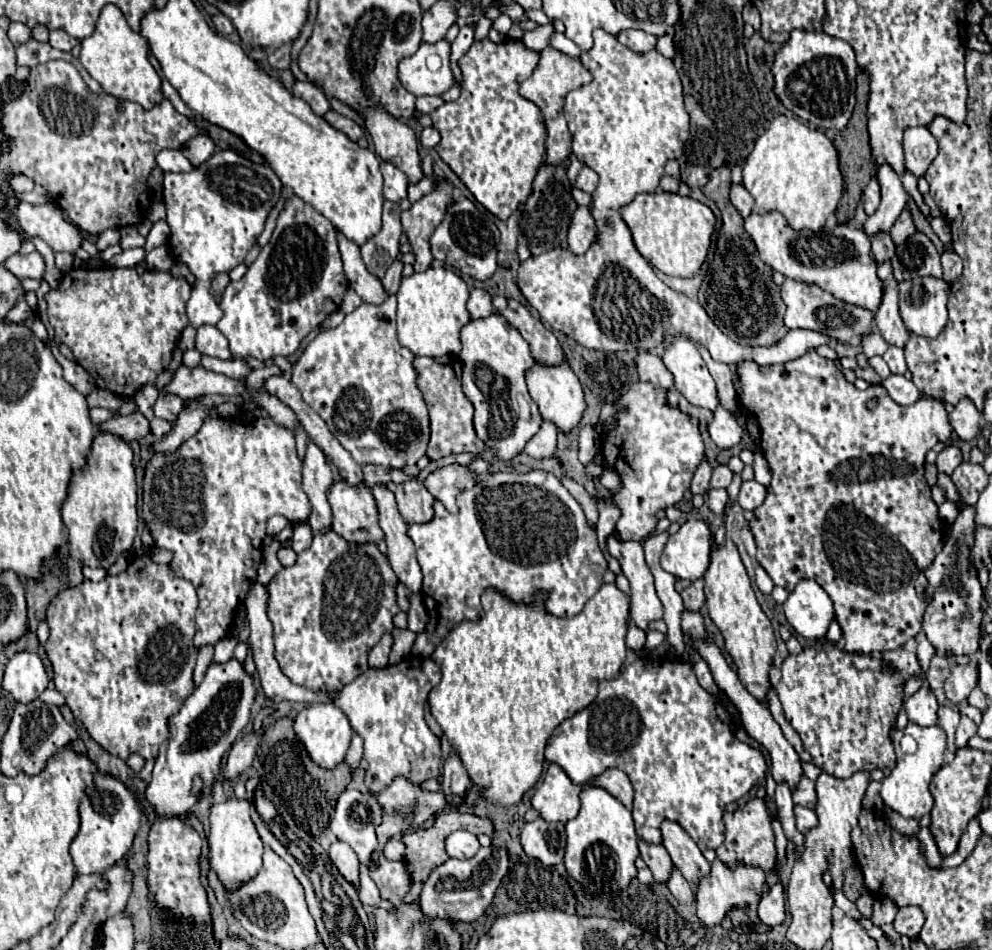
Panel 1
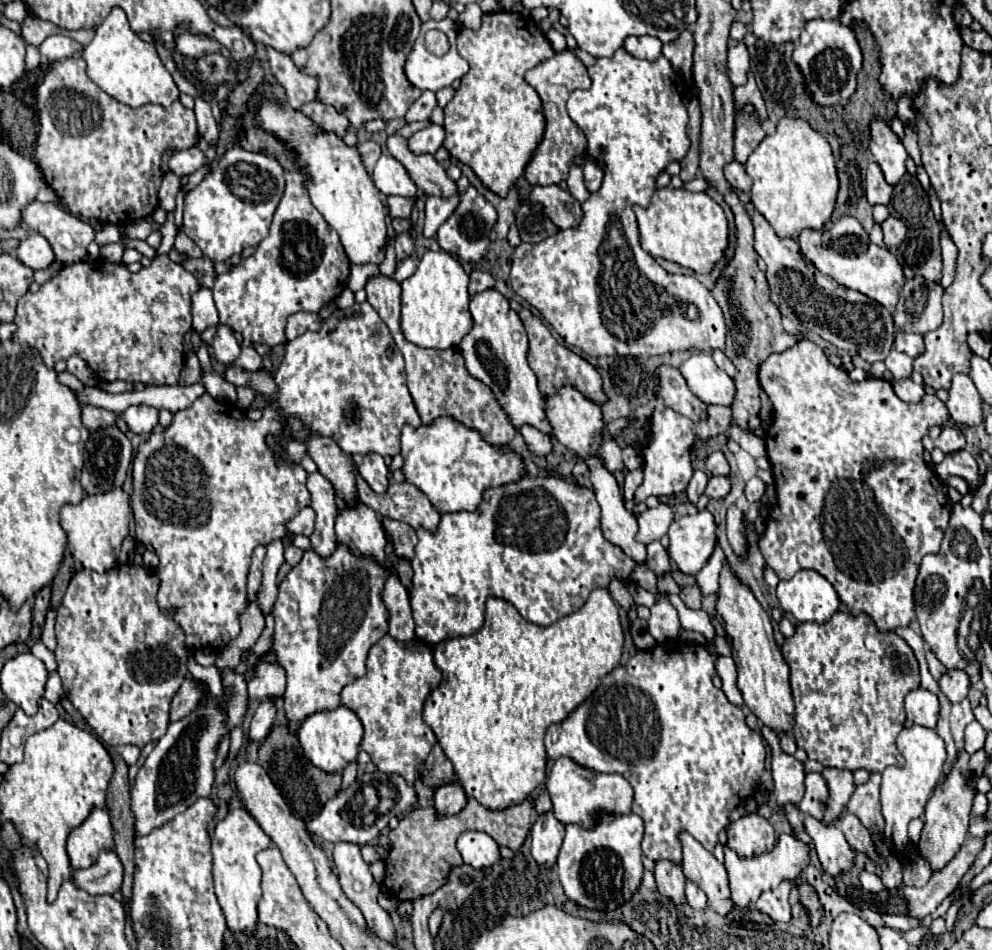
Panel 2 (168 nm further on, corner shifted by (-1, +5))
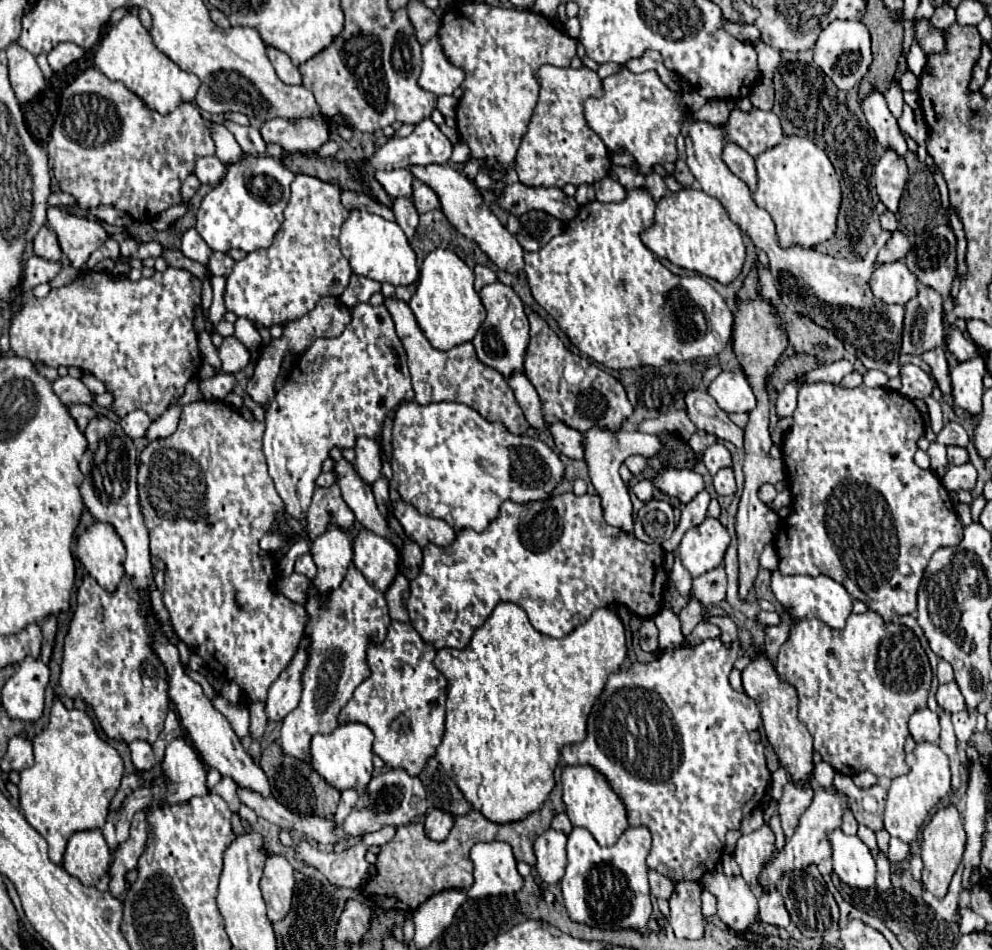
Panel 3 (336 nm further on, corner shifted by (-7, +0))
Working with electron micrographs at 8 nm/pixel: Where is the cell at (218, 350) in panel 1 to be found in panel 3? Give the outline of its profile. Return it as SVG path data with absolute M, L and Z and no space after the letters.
M225 337L219 347L223 373L237 373L249 365L249 349L237 337Z

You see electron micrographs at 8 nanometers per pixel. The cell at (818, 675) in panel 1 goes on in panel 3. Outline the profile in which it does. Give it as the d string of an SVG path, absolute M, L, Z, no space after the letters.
M865 611L861 615L855 615L851 613L845 627L843 629L829 629L827 625L819 623L817 619L801 619L793 625L791 633L789 633L789 639L783 643L781 651L779 651L779 657L775 661L775 669L777 673L789 681L795 689L797 689L797 695L799 695L799 721L807 725L809 733L813 735L813 749L821 755L821 759L825 763L829 763L837 773L843 773L843 775L857 775L859 771L871 771L873 775L877 777L885 777L885 779L895 779L899 775L905 775L909 771L907 763L905 763L905 753L903 753L903 745L905 745L905 737L909 735L909 729L907 729L907 723L909 723L909 717L917 711L917 709L923 709L927 707L927 693L929 693L929 687L931 687L931 667L929 667L929 659L925 655L925 651L921 649L921 643L919 639L903 625L899 623L893 623L893 625L887 625L883 623L883 619L879 615L875 615L875 611Z

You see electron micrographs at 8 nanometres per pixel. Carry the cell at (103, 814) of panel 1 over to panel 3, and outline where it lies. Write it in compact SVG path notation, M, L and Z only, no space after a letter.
M101 829L75 833L63 857L63 869L75 875L83 885L97 885L111 861L109 847L103 839Z

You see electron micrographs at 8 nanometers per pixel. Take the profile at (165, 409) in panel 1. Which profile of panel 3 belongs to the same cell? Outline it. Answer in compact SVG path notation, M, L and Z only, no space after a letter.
M131 411L121 419L121 427L123 431L131 437L131 439L143 439L147 435L147 429L151 427L151 417L145 411Z

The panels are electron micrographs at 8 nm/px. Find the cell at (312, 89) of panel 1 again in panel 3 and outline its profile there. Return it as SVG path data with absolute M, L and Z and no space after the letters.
M267 47L267 55L269 55L269 61L271 61L277 77L283 83L287 83L287 85L301 85L301 73L299 73L299 69L291 63L291 59L283 51Z

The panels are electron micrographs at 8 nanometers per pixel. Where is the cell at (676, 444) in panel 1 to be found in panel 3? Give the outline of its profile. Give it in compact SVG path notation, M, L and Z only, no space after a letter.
M665 467L653 479L653 485L667 493L669 497L677 497L681 503L689 503L703 487L703 477L691 469L675 469Z

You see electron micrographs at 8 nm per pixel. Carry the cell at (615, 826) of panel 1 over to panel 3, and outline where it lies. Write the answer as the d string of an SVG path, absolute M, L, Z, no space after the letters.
M573 827L567 839L567 869L561 879L567 913L573 921L599 929L647 929L651 899L647 883L647 855L651 833L647 827L629 827L615 845L601 847L583 827Z

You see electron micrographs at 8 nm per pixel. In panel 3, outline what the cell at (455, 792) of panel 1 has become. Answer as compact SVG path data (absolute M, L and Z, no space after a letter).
M429 811L427 819L425 819L427 837L433 841L443 841L451 831L453 821L455 821L453 815L447 811Z

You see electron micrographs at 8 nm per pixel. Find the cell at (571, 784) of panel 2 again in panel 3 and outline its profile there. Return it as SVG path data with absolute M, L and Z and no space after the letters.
M567 765L561 773L561 785L563 785L565 813L569 813L571 823L575 827L589 829L601 847L609 847L611 843L615 843L619 835L629 827L627 809L621 797L609 785L607 777L601 775L597 769L589 765Z

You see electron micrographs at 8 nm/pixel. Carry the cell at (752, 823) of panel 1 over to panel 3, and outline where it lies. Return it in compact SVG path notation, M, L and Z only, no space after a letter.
M763 825L761 829L739 837L733 857L741 867L743 879L751 885L753 891L757 889L759 871L763 863L767 863L767 859L773 855L773 851L775 851L775 835L769 829L769 825Z

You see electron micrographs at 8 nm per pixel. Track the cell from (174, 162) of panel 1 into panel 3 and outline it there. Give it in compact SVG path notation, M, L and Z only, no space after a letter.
M213 155L213 157L197 157L195 159L195 169L193 173L197 175L197 179L201 183L207 183L207 185L215 185L221 181L223 177L223 163Z

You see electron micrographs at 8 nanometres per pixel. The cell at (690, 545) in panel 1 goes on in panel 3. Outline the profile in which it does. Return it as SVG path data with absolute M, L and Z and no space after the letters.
M707 517L701 525L685 533L679 545L679 557L691 577L699 577L723 563L729 541L727 529L717 519Z

